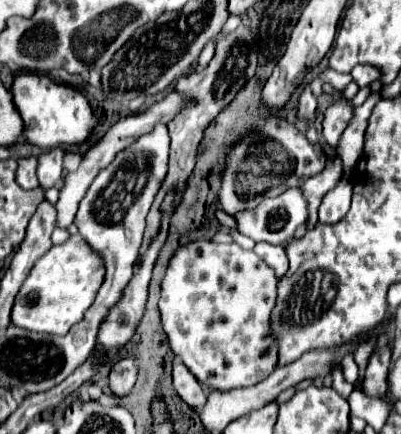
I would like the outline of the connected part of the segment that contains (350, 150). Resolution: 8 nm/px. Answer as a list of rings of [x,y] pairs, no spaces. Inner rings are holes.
[[[373,92],[363,105],[356,107],[351,125],[347,125],[347,129],[343,131],[337,153],[343,157],[345,175],[352,177],[351,175],[354,174],[356,166],[363,156],[365,129],[367,129],[368,119],[379,99],[381,99],[380,92]]]

